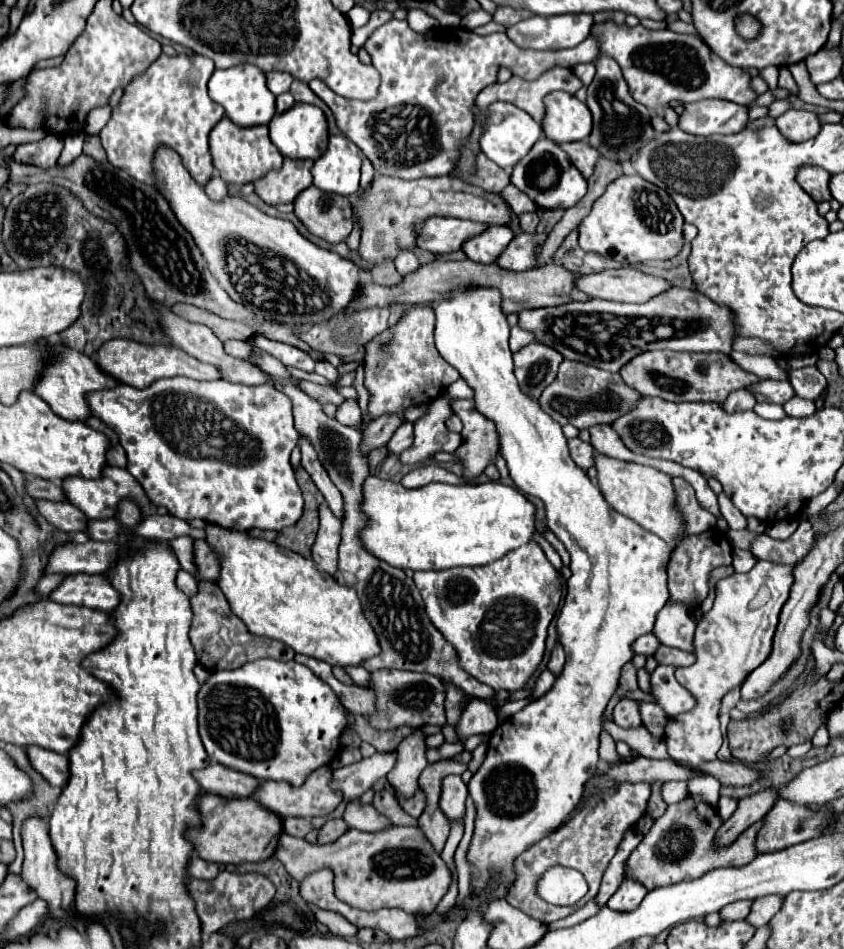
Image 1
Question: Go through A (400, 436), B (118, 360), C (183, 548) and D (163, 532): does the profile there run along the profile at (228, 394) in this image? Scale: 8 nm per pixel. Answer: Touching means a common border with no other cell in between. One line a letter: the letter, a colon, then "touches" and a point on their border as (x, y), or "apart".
A: apart
B: touches (168, 377)
C: apart
D: touches (178, 517)

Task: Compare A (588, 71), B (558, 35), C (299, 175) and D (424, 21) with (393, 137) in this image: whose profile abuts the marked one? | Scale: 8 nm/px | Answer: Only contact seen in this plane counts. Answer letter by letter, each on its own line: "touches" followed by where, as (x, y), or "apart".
A: touches (582, 62)
B: touches (544, 50)
C: apart
D: touches (416, 30)

